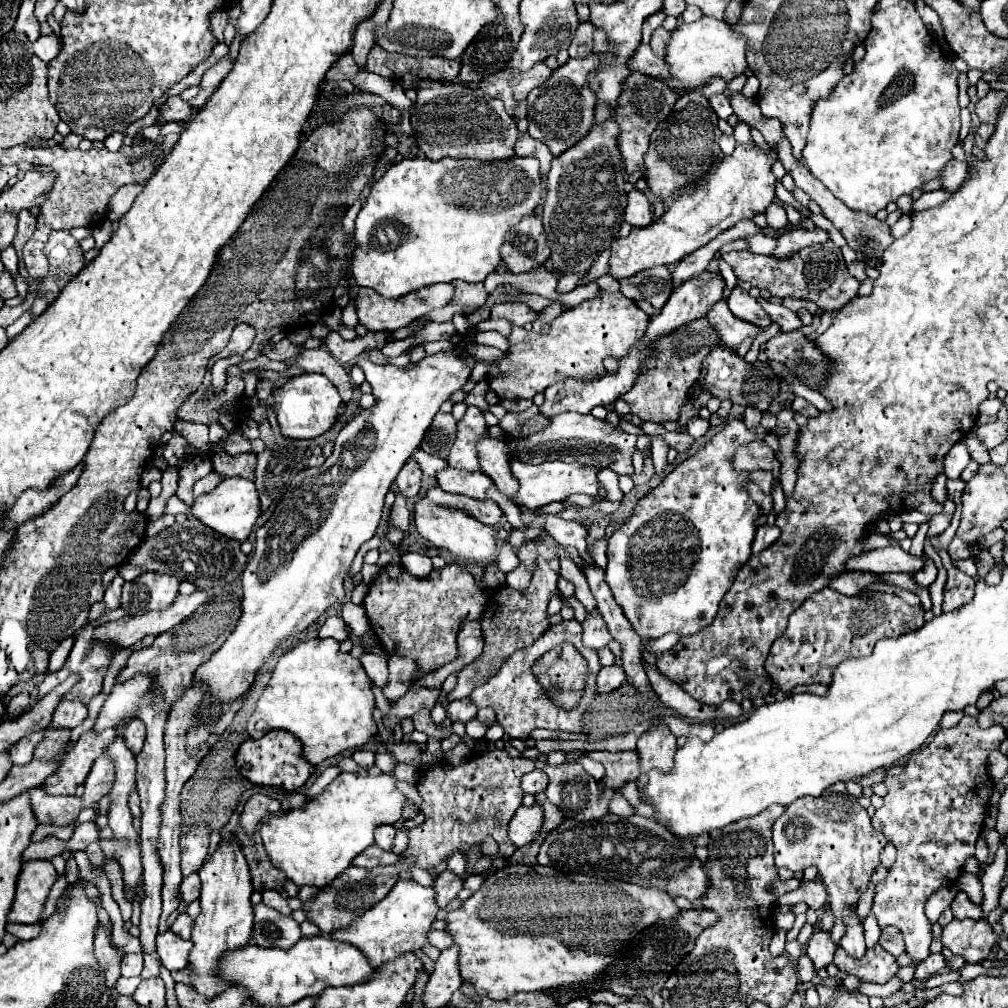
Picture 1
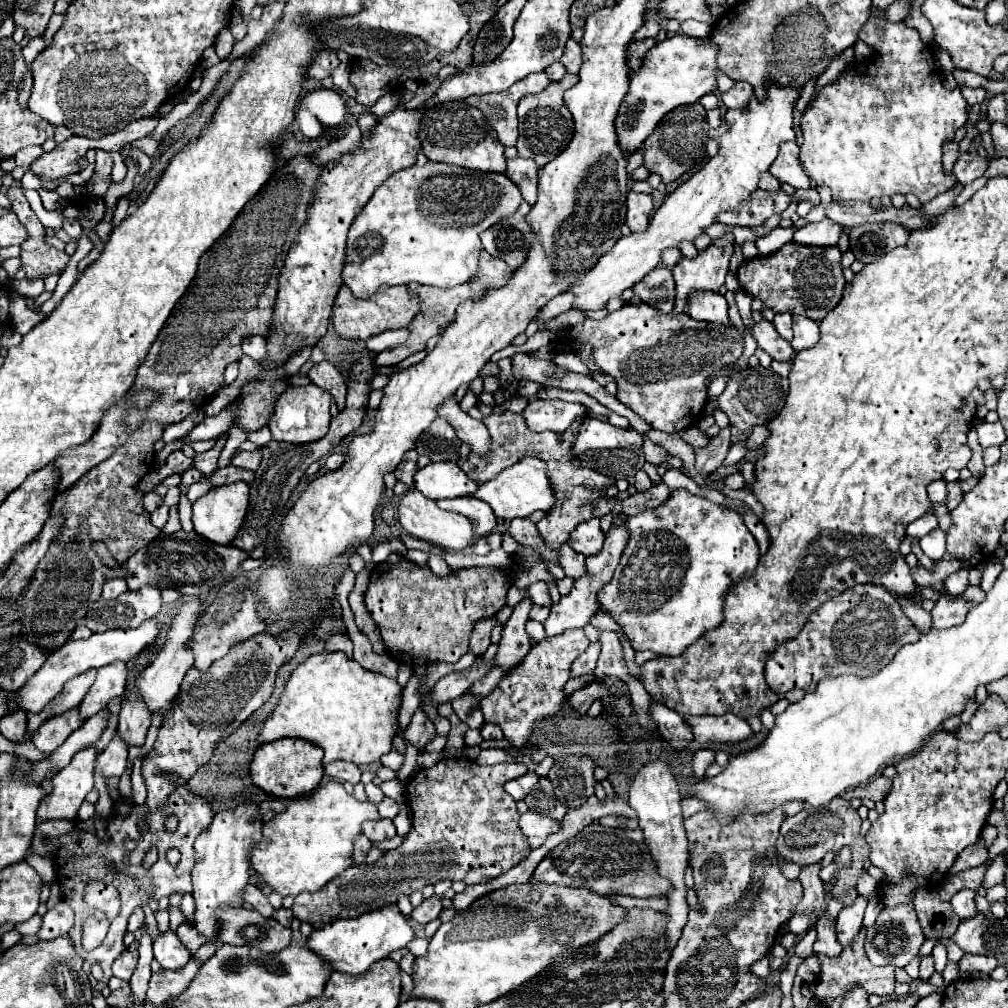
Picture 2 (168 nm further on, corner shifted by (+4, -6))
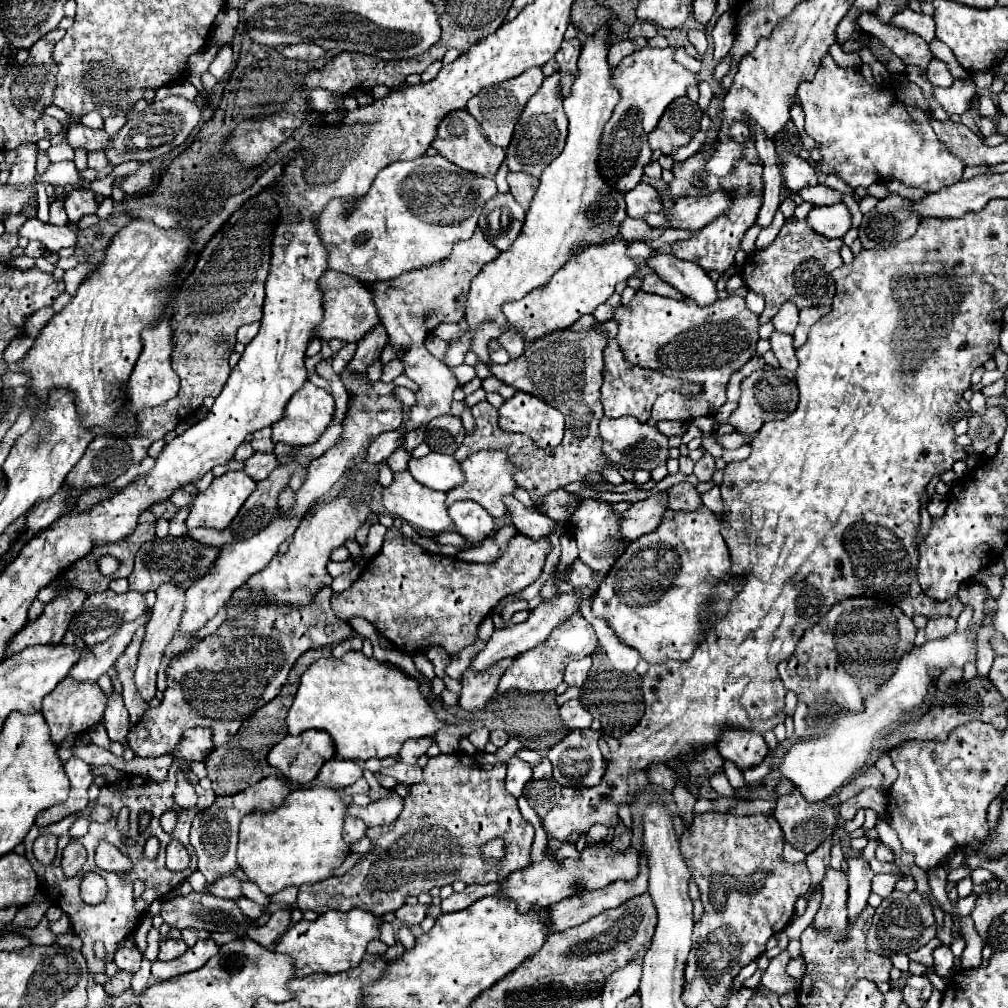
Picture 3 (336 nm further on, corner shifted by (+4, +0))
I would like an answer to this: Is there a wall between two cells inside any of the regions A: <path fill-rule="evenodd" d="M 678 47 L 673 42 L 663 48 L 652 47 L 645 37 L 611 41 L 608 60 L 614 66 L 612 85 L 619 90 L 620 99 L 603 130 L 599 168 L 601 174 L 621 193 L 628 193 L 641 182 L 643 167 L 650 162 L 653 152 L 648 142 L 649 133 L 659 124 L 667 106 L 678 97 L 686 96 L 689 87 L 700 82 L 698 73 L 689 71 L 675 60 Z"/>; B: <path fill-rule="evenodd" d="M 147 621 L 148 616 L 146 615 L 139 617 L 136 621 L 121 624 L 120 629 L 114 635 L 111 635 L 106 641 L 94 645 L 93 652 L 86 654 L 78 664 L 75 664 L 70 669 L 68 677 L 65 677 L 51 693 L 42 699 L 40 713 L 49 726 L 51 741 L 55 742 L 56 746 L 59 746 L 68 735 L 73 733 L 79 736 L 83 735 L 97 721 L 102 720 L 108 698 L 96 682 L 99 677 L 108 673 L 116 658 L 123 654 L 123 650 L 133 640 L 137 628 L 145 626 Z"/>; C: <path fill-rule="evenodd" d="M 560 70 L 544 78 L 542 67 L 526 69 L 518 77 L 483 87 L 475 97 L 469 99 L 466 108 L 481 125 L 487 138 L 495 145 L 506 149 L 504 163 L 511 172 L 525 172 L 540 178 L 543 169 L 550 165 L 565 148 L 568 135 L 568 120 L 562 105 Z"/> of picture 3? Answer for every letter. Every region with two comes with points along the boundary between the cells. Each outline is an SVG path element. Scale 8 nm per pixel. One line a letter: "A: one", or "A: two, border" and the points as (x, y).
A: two, border (647, 45), (631, 51), (614, 66)
B: two, border (68, 676), (76, 681), (95, 682)
C: two, border (544, 78), (540, 86), (524, 104), (507, 148)

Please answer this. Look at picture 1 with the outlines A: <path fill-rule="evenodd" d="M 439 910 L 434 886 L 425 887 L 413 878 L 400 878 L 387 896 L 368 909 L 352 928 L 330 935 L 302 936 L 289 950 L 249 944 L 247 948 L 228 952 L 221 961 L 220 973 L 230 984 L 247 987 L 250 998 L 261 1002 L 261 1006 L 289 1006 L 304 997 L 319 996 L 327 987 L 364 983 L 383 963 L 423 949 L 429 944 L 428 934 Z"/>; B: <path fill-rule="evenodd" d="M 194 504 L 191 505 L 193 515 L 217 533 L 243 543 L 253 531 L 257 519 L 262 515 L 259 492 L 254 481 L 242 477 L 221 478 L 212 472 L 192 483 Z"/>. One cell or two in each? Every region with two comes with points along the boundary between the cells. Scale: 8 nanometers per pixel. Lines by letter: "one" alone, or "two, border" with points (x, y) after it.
A: two, border (329, 936), (351, 942), (377, 966)
B: two, border (222, 478), (208, 493), (202, 494), (194, 500)

